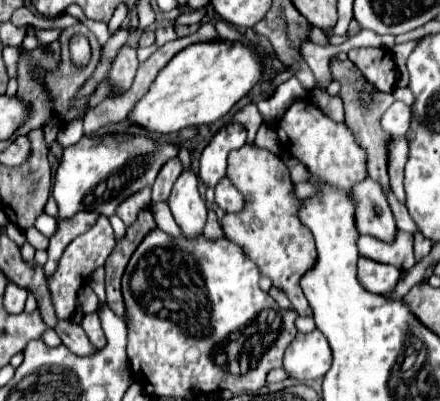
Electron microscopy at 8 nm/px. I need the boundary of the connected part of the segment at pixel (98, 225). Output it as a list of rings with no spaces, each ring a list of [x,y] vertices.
[[[99,216],[99,220],[93,224],[91,230],[77,236],[77,240],[73,240],[65,248],[55,274],[51,278],[47,278],[51,296],[53,296],[53,306],[57,310],[57,318],[61,318],[61,320],[71,318],[71,314],[77,308],[77,292],[79,292],[79,288],[89,280],[89,276],[93,274],[95,268],[105,264],[105,260],[107,260],[107,256],[111,254],[113,248],[115,248],[115,234],[113,234],[113,228],[111,228],[107,216]]]

